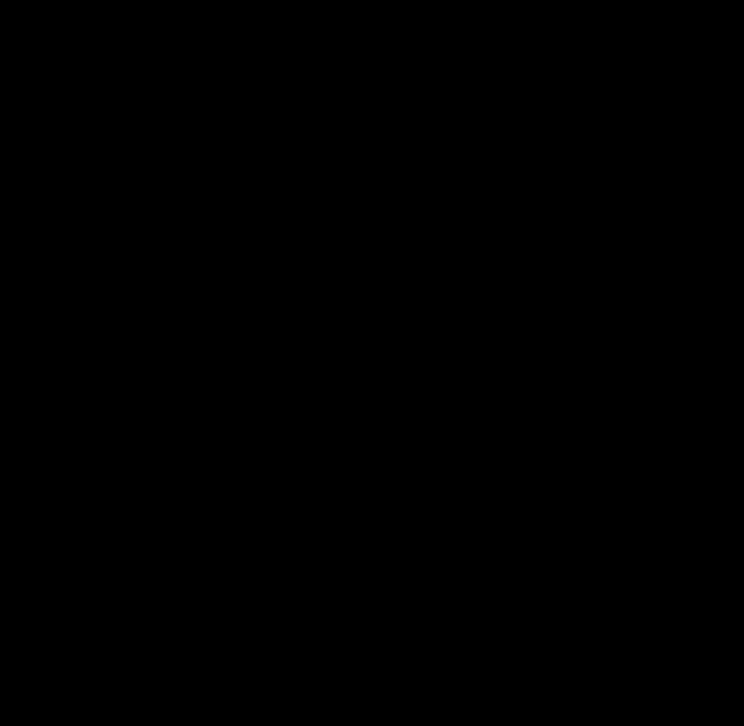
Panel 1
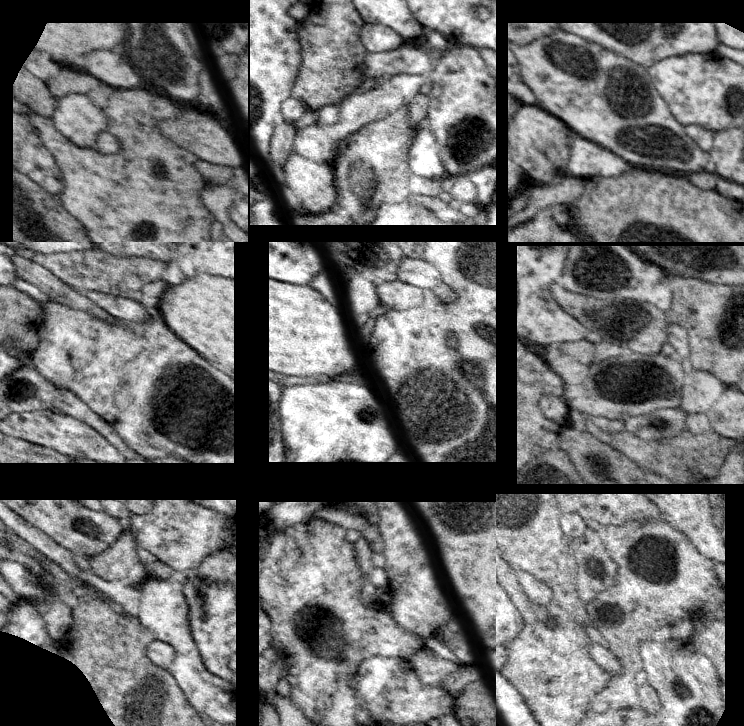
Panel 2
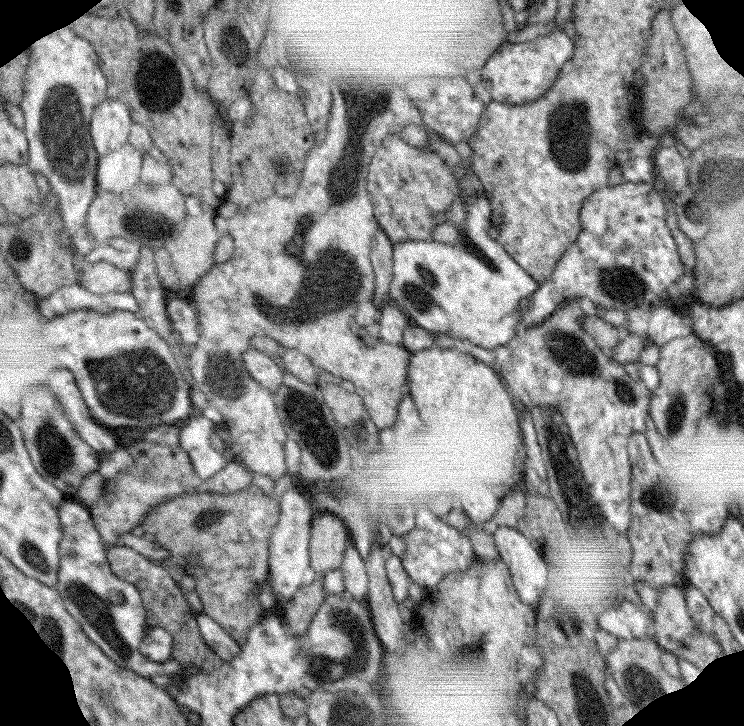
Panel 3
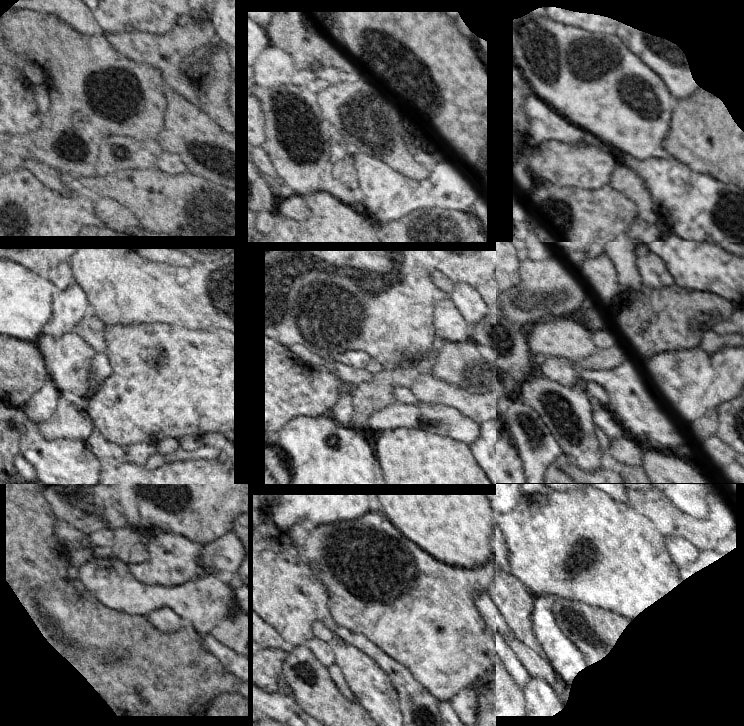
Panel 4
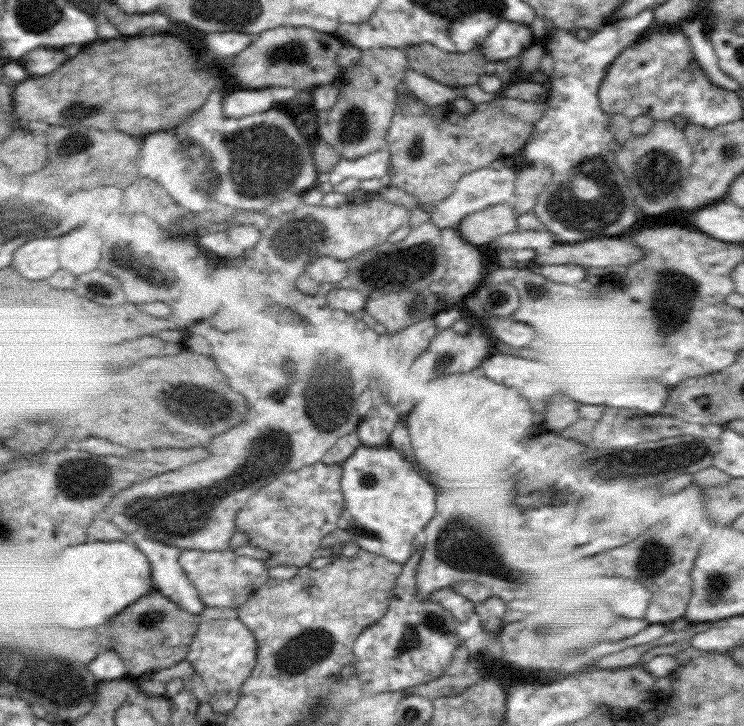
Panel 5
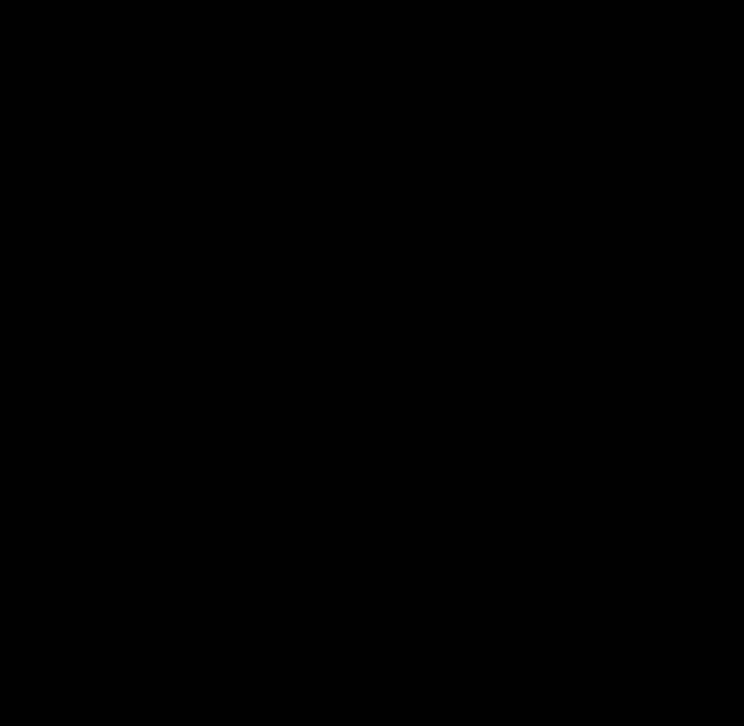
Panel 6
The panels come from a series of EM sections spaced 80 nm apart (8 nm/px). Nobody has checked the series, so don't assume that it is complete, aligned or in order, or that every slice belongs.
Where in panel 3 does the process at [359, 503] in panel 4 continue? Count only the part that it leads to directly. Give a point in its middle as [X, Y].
[481, 309]

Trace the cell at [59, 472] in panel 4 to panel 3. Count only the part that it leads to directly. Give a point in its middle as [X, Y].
[515, 75]

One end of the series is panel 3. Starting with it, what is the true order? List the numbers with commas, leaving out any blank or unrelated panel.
3, 5, 2, 4

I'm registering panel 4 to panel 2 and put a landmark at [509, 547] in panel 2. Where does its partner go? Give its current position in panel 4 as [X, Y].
[163, 222]

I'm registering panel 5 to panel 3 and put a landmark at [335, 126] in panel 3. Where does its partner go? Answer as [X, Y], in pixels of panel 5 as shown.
[198, 472]

